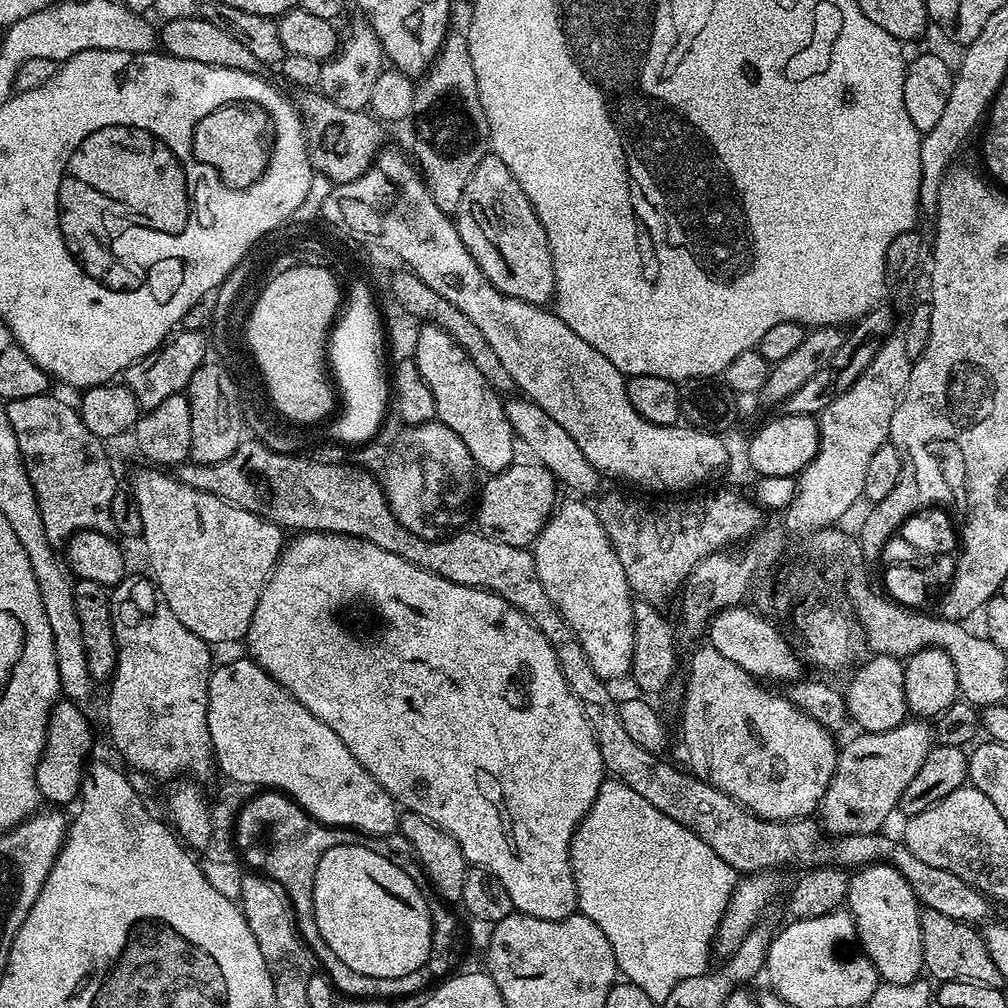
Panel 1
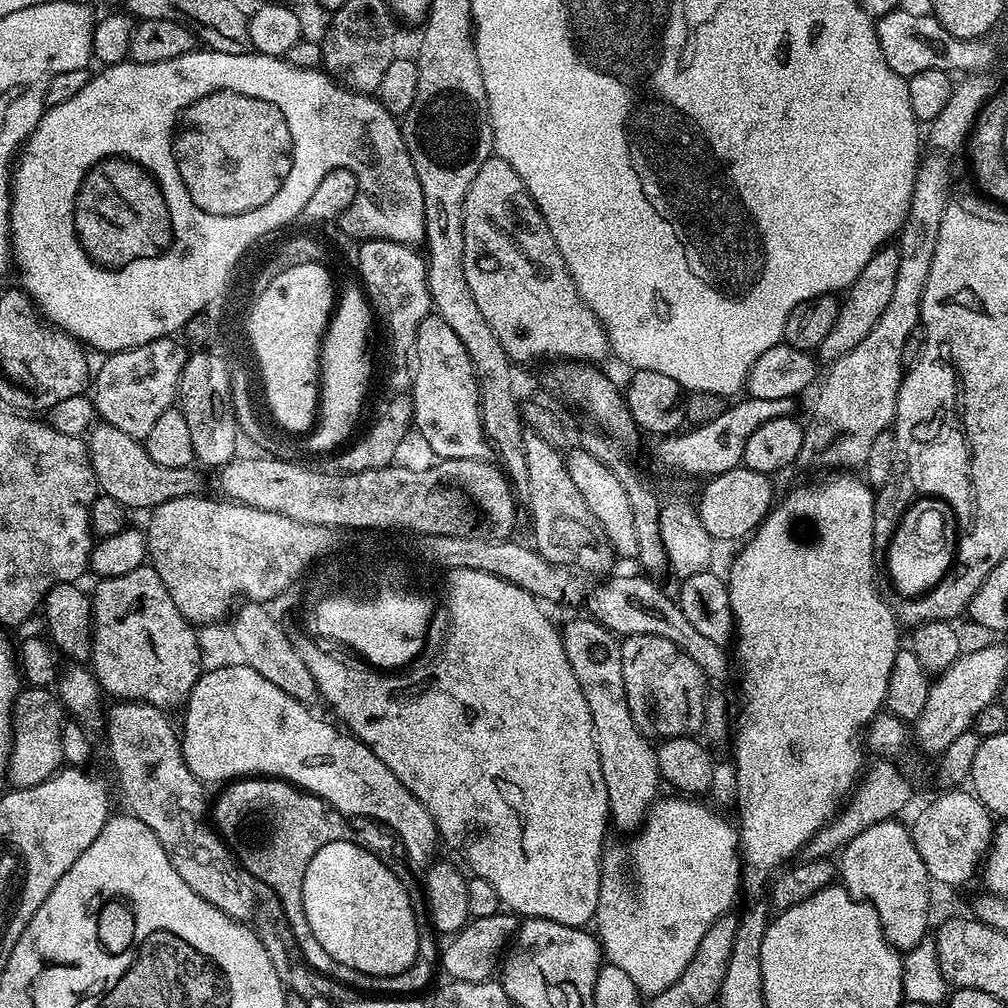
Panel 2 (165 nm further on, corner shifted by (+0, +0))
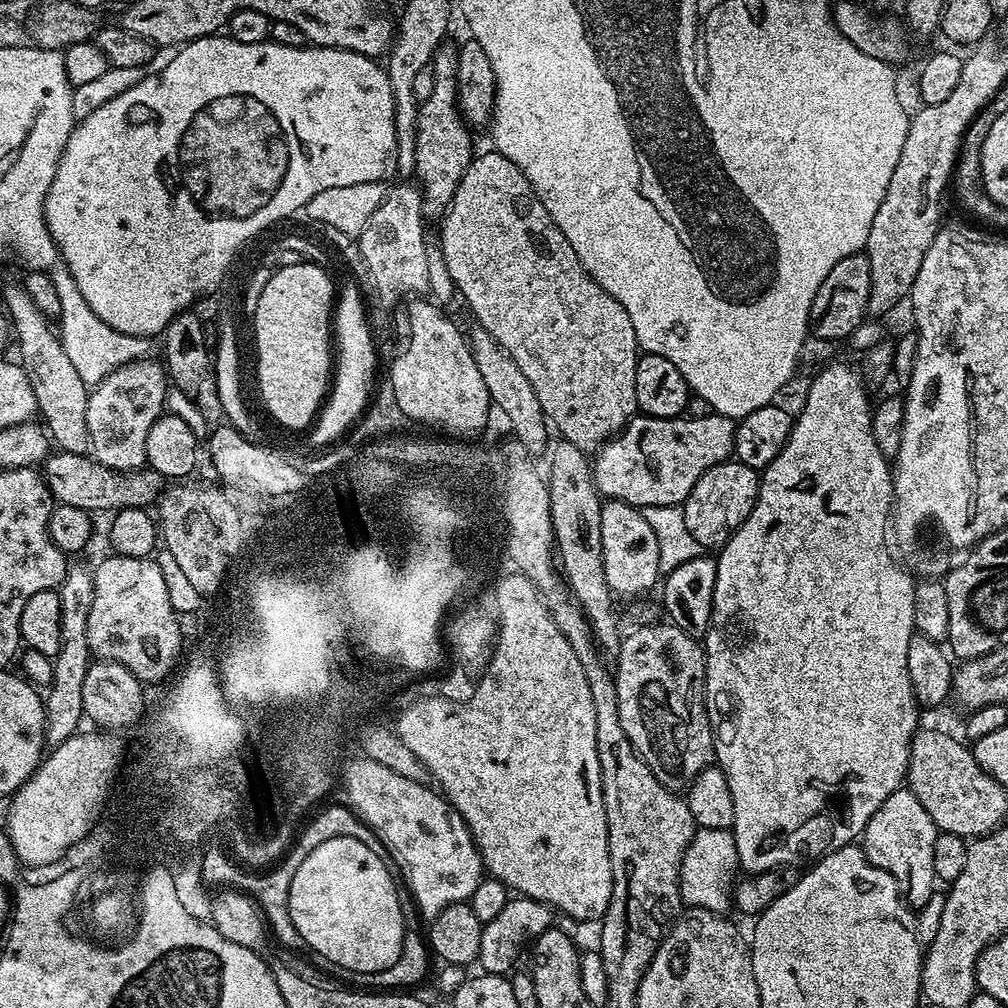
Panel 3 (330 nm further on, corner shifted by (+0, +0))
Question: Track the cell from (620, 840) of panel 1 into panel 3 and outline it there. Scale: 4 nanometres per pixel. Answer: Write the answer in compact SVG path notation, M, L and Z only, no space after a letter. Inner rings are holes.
M729 829L697 830L686 850L684 861L680 863L680 893L685 905L721 914L727 913L727 908L731 909L734 904L734 881L737 879L739 862L736 843Z

